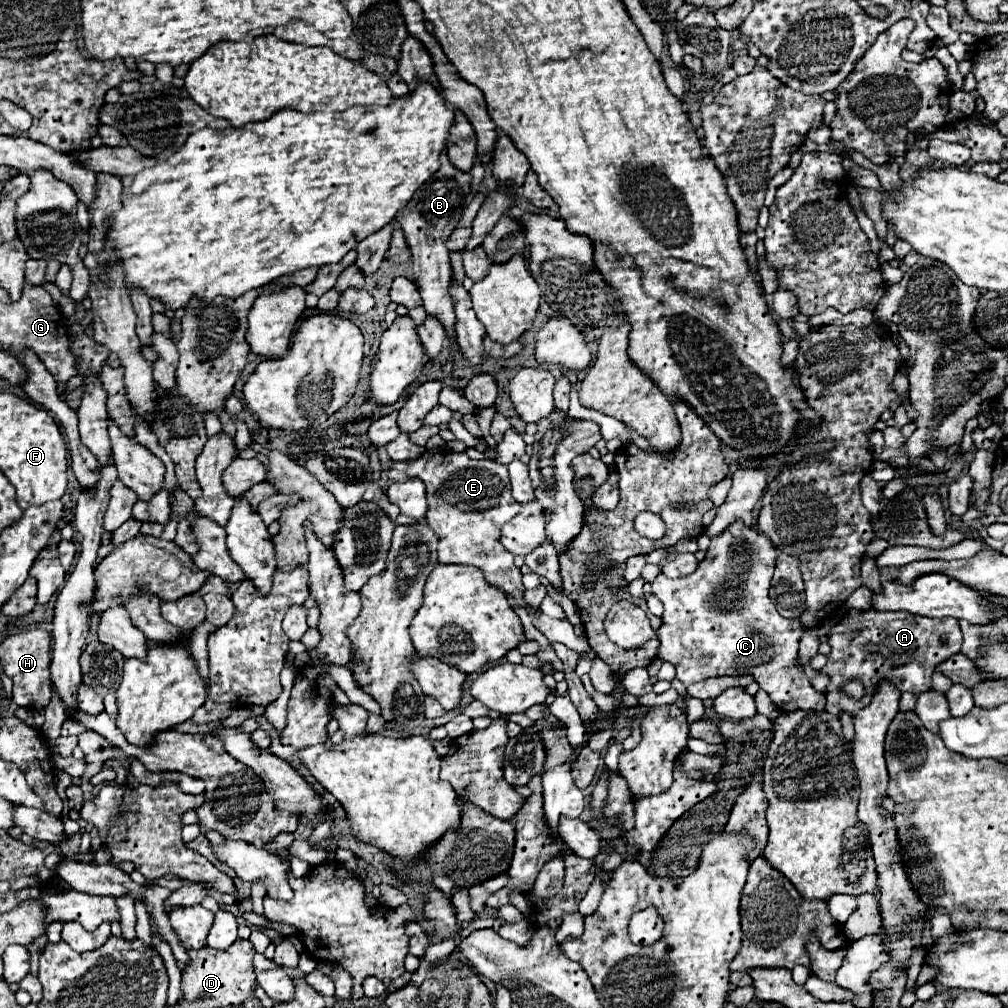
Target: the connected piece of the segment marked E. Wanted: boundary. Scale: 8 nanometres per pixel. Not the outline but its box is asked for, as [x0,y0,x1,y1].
[391,447,523,603]

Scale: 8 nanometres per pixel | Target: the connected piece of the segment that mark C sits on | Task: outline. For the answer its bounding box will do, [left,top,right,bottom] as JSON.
[651,521,825,711]

